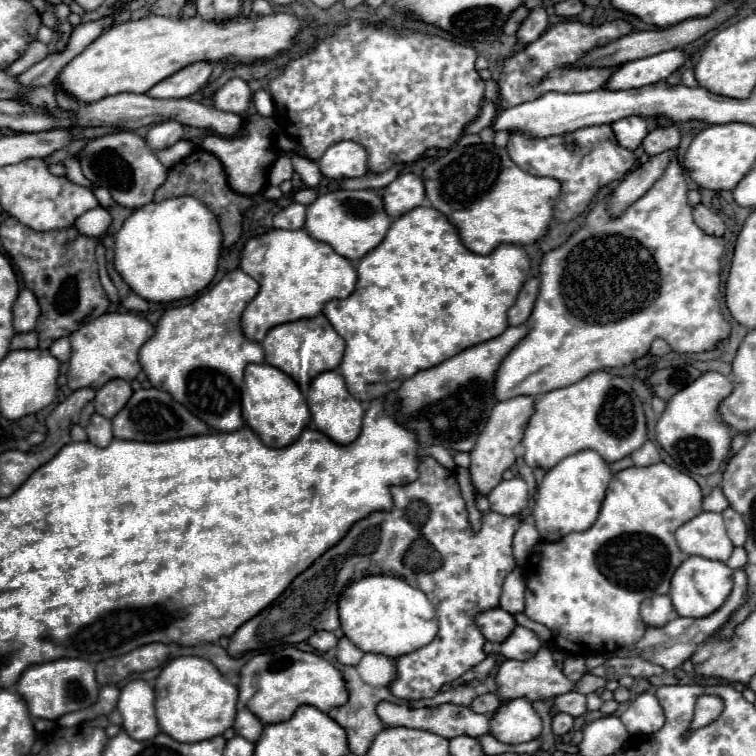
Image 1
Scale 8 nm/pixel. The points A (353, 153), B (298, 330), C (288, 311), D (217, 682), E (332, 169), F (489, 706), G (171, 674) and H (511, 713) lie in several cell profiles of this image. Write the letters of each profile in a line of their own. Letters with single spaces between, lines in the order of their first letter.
A E
B
C
D G
F
H

